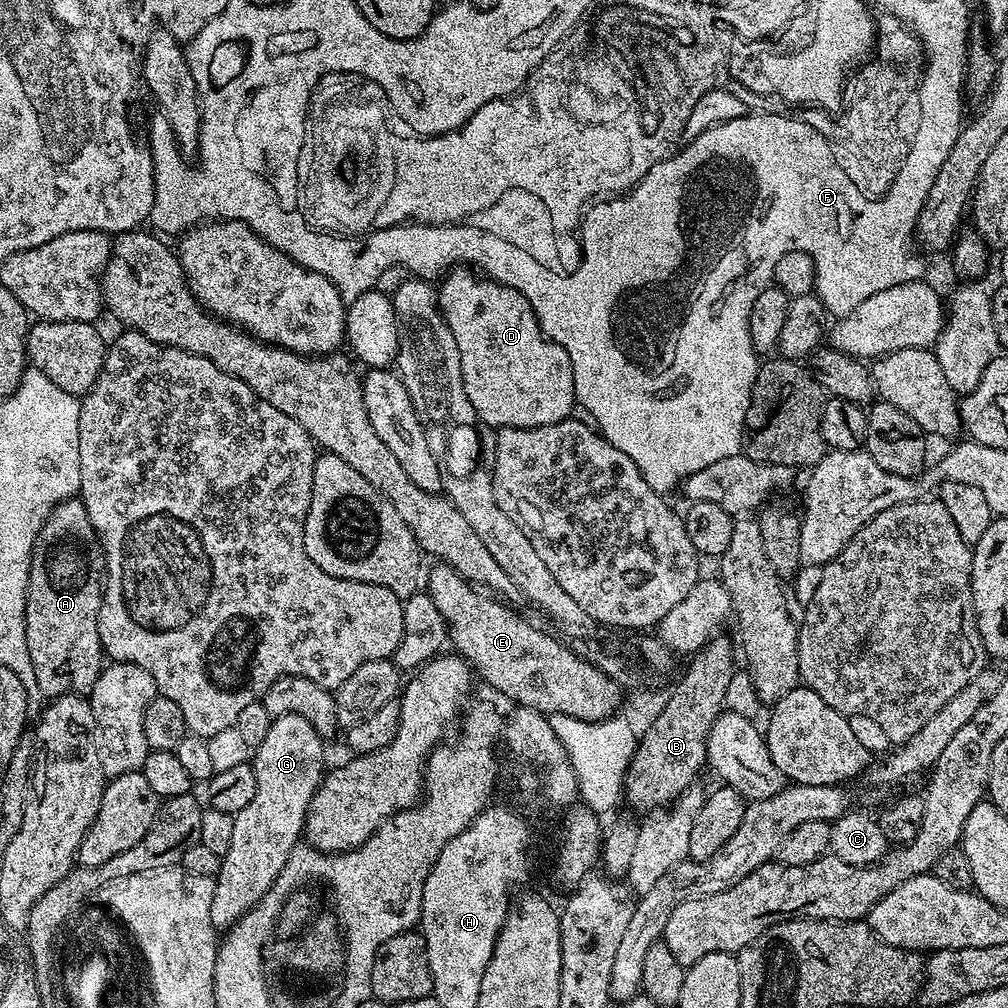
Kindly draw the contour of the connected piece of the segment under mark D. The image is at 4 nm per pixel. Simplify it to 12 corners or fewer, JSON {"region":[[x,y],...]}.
{"region":[[468,266],[439,281],[476,419],[562,422],[570,354],[524,295]]}

